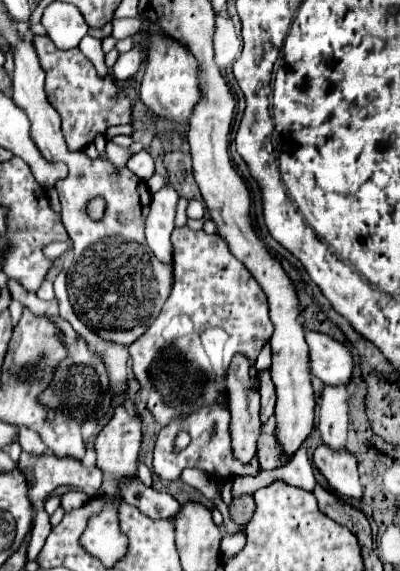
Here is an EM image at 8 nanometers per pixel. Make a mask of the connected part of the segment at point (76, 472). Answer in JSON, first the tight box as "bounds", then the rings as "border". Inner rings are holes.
{"bounds":[16,453,102,515],"border":[[[22,453],[18,463],[16,463],[16,469],[26,477],[26,485],[28,485],[28,499],[32,503],[32,509],[34,509],[34,515],[36,515],[36,503],[44,501],[56,487],[60,485],[70,485],[70,487],[76,487],[80,489],[82,493],[86,493],[88,497],[94,495],[94,491],[98,491],[98,487],[102,485],[102,471],[98,471],[98,467],[90,467],[90,469],[84,469],[80,465],[80,461],[74,461],[70,457],[66,459],[58,459],[56,455],[42,455],[42,457],[32,457],[28,453]]]}

